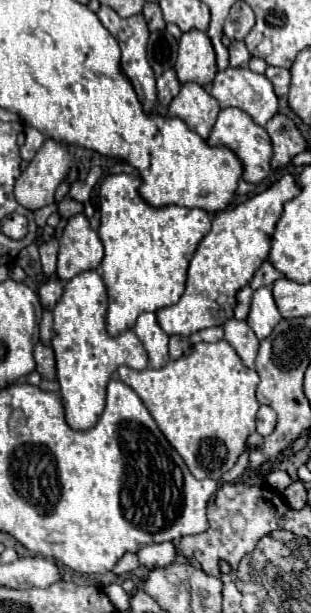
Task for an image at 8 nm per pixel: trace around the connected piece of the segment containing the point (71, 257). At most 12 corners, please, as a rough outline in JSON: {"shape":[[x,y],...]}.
{"shape":[[85,215],[69,219],[59,241],[57,277],[97,269],[103,243]]}

